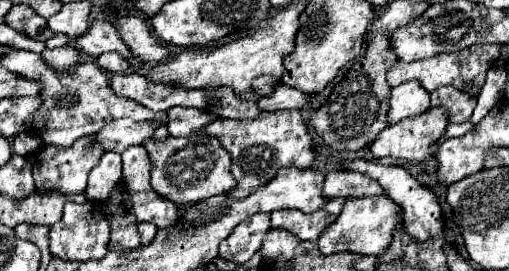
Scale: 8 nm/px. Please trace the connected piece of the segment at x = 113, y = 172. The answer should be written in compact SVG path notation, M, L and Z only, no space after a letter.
M104 153L98 167L90 173L86 195L90 201L102 203L108 199L110 191L120 183L122 179L122 159L118 153Z

